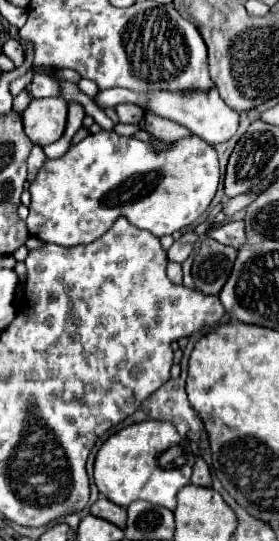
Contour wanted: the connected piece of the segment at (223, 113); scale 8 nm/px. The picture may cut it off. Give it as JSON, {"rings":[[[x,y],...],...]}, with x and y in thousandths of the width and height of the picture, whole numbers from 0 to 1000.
{"rings":[[[394,163],[394,166],[351,170],[351,177],[337,181],[337,189],[366,203],[409,200],[409,196],[423,196],[437,189],[473,189],[487,196],[530,200],[545,211],[566,211],[581,218],[602,218],[602,222],[624,222],[624,226],[667,233],[681,244],[710,248],[717,255],[731,255],[760,270],[824,259],[846,248],[853,222],[860,222],[853,207],[839,207],[824,196],[803,192],[803,185],[789,181],[789,174],[781,174],[774,163],[746,166],[746,174],[609,174],[609,170],[487,174],[487,170],[466,170],[466,166],[444,166],[444,163]]]}

